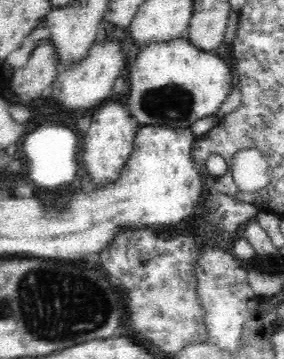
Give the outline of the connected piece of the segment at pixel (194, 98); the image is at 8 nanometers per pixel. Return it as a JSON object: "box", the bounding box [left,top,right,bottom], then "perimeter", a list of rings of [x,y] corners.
{"box":[128,37,233,128],"perimeter":[[[188,37],[146,44],[130,65],[128,108],[142,125],[188,128],[190,123],[220,110],[233,88],[232,80],[230,67],[222,58],[196,48]]]}

